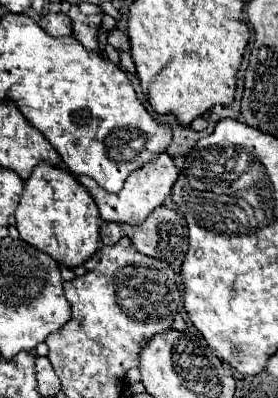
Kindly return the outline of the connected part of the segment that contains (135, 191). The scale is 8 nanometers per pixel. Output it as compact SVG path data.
M167 152L159 154L157 160L145 164L141 170L137 170L135 174L129 174L129 178L125 180L125 186L119 194L109 194L107 190L103 190L93 178L89 176L77 176L77 180L89 190L89 194L93 196L95 204L99 206L99 214L105 222L123 222L123 224L133 224L139 226L145 222L145 218L159 206L163 206L165 198L171 192L171 186L175 184L179 176L179 168L175 166L175 162L171 160L171 156Z

